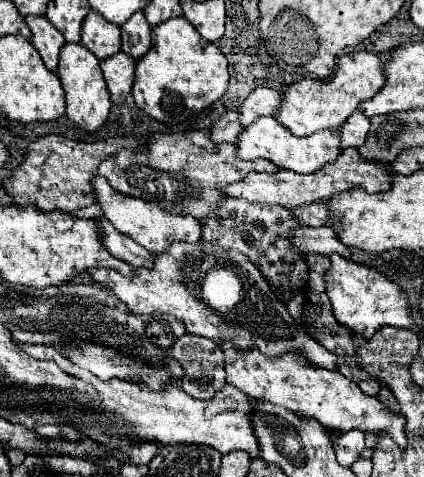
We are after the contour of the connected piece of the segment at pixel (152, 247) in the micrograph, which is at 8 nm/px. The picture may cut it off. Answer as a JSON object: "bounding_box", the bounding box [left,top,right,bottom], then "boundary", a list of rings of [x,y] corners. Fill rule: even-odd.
{"bounding_box":[91,176,203,256],"boundary":[[[95,176],[95,180],[91,182],[97,194],[97,202],[103,206],[103,214],[105,218],[121,232],[127,234],[129,238],[133,238],[137,244],[141,244],[143,248],[147,248],[153,256],[165,252],[173,242],[193,242],[197,244],[201,240],[201,232],[203,232],[203,222],[195,220],[193,216],[181,216],[181,214],[169,214],[165,210],[161,210],[155,202],[143,202],[141,198],[131,198],[131,196],[123,196],[119,192],[115,192],[107,180],[103,180],[103,176]]]}

